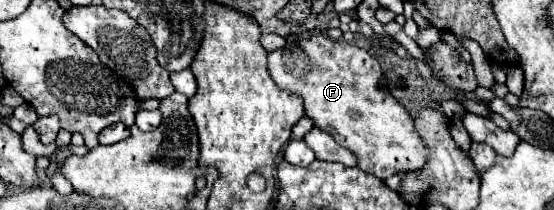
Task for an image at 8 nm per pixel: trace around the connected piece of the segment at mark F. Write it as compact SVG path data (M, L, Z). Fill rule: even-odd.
M324 35L294 37L286 47L268 53L268 71L274 83L304 99L304 111L316 127L330 133L358 157L358 167L388 179L398 171L422 169L426 145L420 141L412 117L384 87L378 87L382 69L366 49L332 41Z

